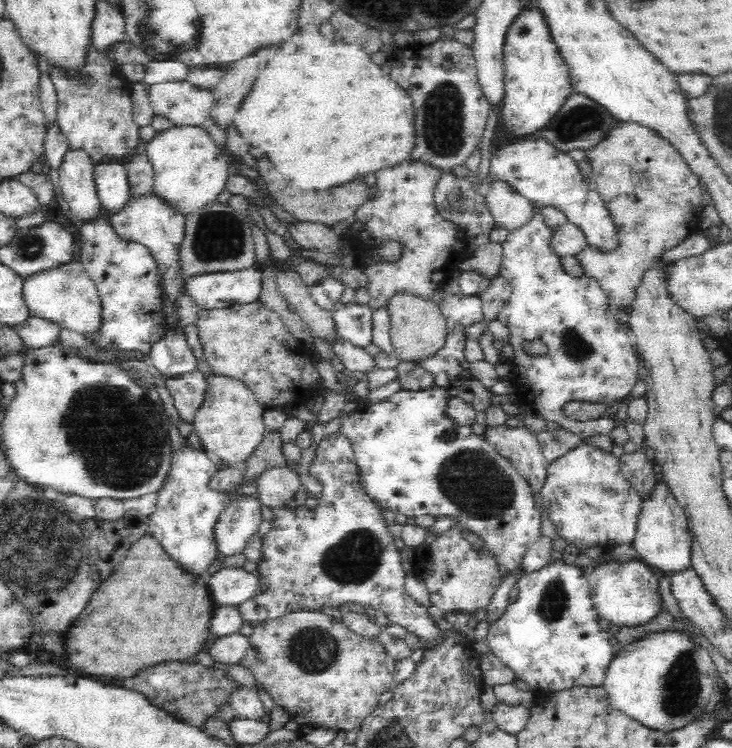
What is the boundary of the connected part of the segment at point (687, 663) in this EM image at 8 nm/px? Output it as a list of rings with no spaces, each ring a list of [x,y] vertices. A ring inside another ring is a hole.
[[[686,630],[664,631],[646,634],[634,642],[624,642],[616,656],[608,664],[602,688],[609,696],[610,704],[652,730],[670,732],[696,718],[714,692],[716,665],[706,648],[703,648]]]

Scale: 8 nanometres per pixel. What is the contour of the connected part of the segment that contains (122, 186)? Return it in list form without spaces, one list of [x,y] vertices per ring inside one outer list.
[[[124,161],[97,164],[94,178],[100,202],[108,214],[119,213],[134,199],[141,198],[133,194],[130,188],[130,179]]]

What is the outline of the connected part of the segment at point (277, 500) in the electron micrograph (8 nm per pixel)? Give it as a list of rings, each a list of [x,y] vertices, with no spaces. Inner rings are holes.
[[[271,468],[258,477],[257,493],[264,506],[286,507],[298,492],[301,480],[296,470]]]

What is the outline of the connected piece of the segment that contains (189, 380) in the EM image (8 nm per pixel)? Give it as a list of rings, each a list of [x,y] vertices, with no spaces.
[[[194,370],[176,377],[168,377],[165,384],[171,392],[180,419],[192,424],[204,402],[208,390],[208,378],[200,370]]]

